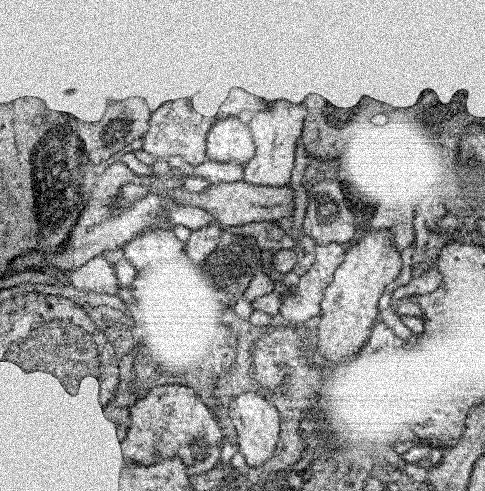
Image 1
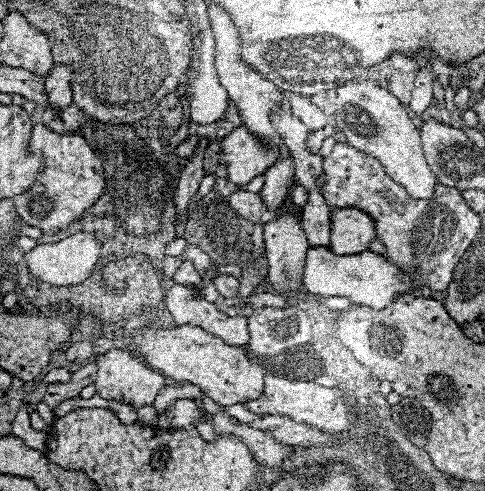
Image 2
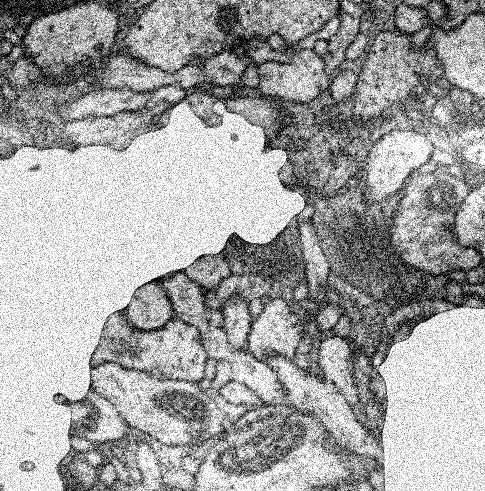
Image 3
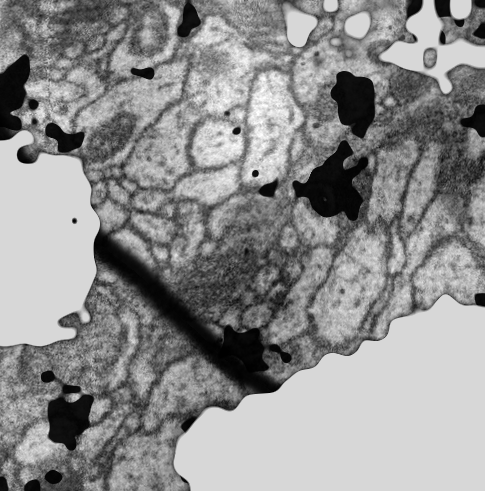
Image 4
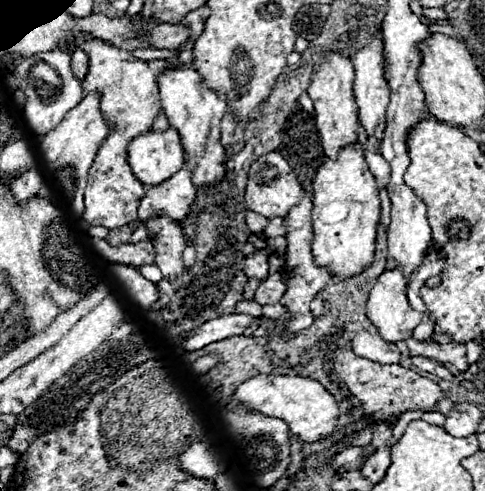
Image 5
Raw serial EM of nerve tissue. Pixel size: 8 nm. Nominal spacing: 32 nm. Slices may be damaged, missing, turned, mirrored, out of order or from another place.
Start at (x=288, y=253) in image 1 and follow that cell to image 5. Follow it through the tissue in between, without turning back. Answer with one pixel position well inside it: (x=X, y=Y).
(x=256, y=265)

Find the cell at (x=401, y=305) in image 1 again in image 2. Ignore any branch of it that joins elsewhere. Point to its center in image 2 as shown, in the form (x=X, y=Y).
(x=184, y=413)

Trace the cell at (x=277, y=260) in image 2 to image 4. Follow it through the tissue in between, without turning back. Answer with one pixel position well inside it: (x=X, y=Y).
(x=222, y=217)

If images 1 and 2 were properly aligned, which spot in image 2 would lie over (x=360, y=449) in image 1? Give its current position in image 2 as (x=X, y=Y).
(x=41, y=366)

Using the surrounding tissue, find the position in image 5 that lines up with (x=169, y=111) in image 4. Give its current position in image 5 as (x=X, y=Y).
(x=101, y=148)

